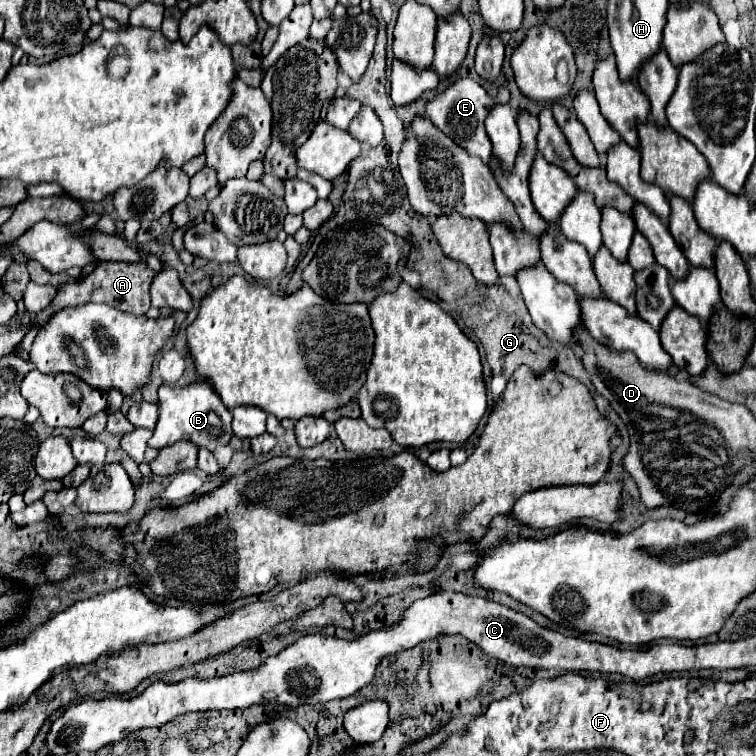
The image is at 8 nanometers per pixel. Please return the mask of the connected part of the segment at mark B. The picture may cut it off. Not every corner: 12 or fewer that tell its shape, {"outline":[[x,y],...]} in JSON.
{"outline":[[206,381],[160,385],[150,447],[214,451],[232,413]]}

